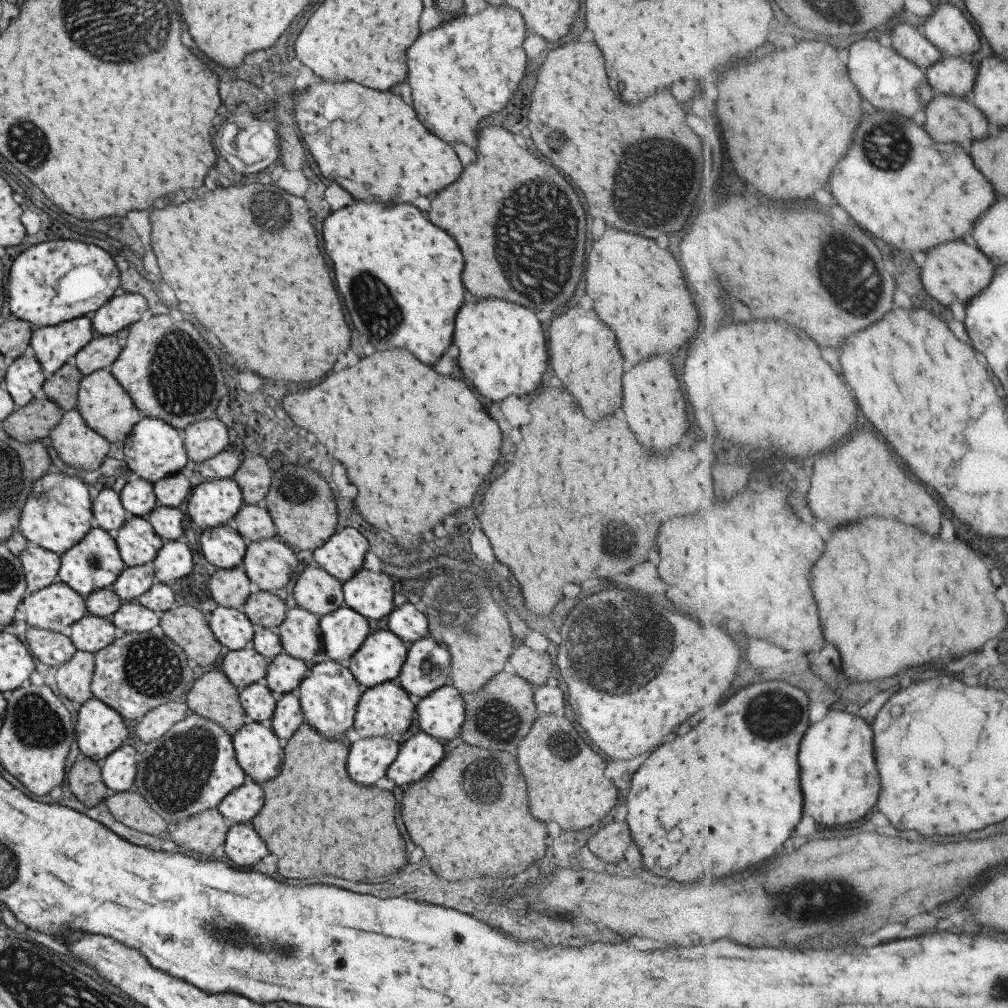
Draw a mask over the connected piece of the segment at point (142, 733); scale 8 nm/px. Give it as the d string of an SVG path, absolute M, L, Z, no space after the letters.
M170 701L147 712L136 726L136 734L142 742L149 743L165 735L188 714L186 703Z

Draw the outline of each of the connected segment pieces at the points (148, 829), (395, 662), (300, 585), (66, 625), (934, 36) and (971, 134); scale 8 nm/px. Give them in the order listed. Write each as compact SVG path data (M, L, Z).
M134 789L115 793L106 798L107 807L118 822L124 823L130 829L158 837L167 835L170 826Z
M378 630L368 636L360 650L354 654L350 662L346 662L344 665L352 671L354 678L364 689L371 689L388 681L394 682L400 671L403 670L409 653L409 650L402 642L403 640L398 638L392 631Z
M307 566L294 586L293 597L299 607L318 617L345 605L343 583L322 567Z
M62 581L33 592L20 607L20 615L28 626L66 636L69 636L71 626L88 614L85 599Z
M941 5L927 19L924 33L947 57L971 58L980 52L982 38L958 6Z
M938 94L927 108L926 128L940 143L984 141L990 137L988 115L970 97L948 97Z

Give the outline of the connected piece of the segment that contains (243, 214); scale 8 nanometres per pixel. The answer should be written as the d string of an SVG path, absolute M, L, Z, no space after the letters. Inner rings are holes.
M276 182L271 185L252 183L250 186L242 186L242 188L236 188L236 186L218 188L216 194L206 196L206 200L180 204L180 210L178 210L178 206L166 206L164 210L156 210L150 216L152 246L154 246L154 254L158 258L162 280L174 290L174 294L180 302L186 302L192 308L192 314L196 316L196 320L206 330L216 334L216 338L228 350L228 354L234 360L234 366L240 372L254 372L254 374L258 374L262 378L268 378L268 380L274 380L274 382L284 380L284 382L302 384L302 382L314 382L314 380L324 378L332 370L332 366L336 364L338 354L348 352L348 348L350 348L350 328L346 324L340 298L334 290L328 264L326 264L326 260L324 260L324 256L318 248L318 238L316 238L314 226L310 222L310 212L308 212L308 204L306 204L308 199L304 198L302 200L300 197L292 196L289 192L280 190L276 184Z

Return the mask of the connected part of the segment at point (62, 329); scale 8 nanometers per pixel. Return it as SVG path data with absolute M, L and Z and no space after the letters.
M81 316L57 325L34 328L31 332L31 346L35 352L35 357L42 365L42 370L46 379L62 368L67 362L72 361L75 354L82 350L92 338L91 316Z

